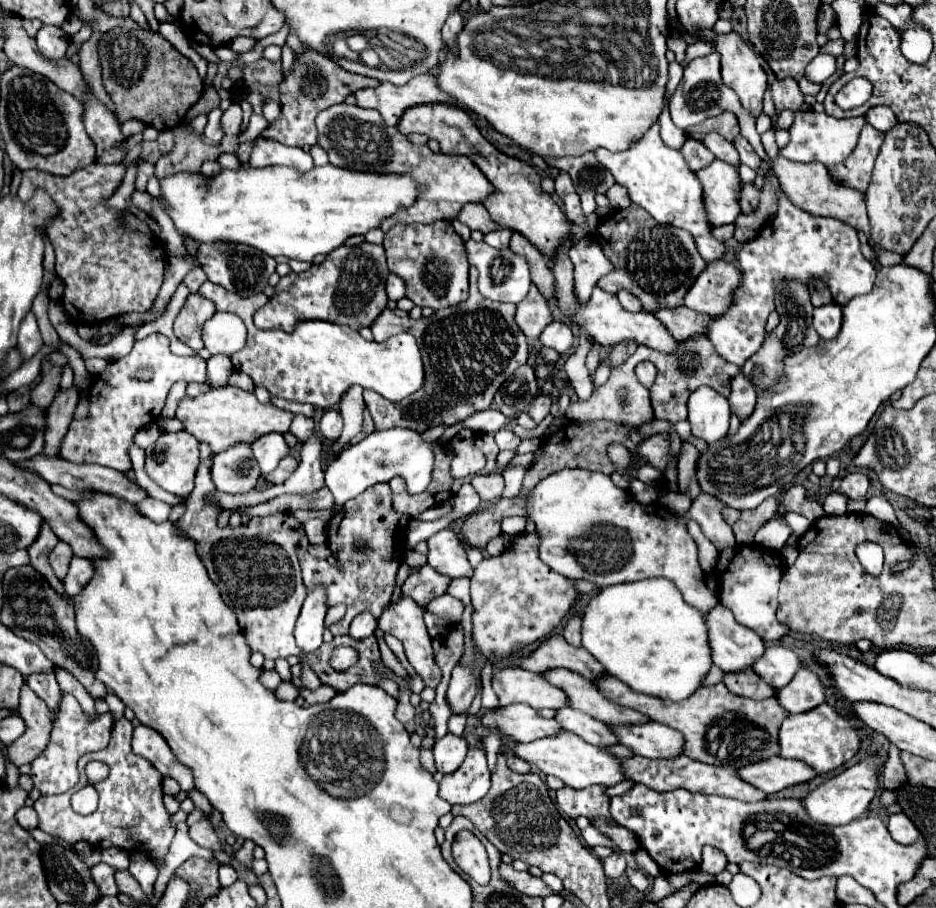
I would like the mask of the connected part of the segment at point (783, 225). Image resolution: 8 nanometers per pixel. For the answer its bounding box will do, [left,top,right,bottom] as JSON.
[706,194,876,366]

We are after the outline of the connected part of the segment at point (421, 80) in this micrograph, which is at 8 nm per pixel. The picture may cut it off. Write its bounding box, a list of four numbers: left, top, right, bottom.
[354,74,454,126]

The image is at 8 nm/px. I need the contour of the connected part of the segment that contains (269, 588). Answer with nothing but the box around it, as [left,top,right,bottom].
[178,462,306,660]

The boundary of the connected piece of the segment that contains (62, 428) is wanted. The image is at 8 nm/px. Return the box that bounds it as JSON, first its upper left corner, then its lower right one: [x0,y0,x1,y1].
[44,384,80,456]

